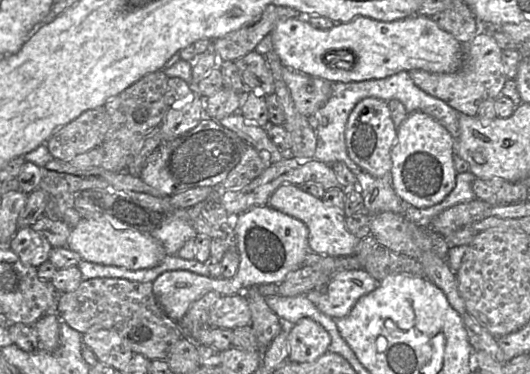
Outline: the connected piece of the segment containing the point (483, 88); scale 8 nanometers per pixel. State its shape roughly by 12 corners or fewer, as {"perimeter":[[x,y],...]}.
{"perimeter":[[479,31],[454,73],[408,71],[425,93],[476,116],[499,97],[502,50]]}

